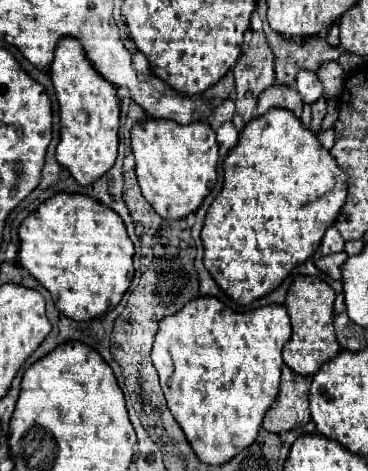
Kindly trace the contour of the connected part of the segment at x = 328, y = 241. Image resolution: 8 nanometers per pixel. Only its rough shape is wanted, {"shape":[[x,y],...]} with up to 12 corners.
{"shape":[[329,227],[319,251],[321,255],[343,251],[345,241]]}

